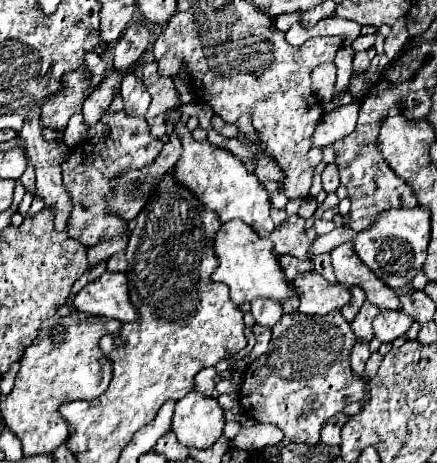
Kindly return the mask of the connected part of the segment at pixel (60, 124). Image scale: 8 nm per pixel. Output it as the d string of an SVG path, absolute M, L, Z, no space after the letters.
M72 71L62 79L64 87L54 95L54 99L46 101L42 107L42 125L62 131L68 123L70 113L82 109L84 93L90 87L90 73Z

